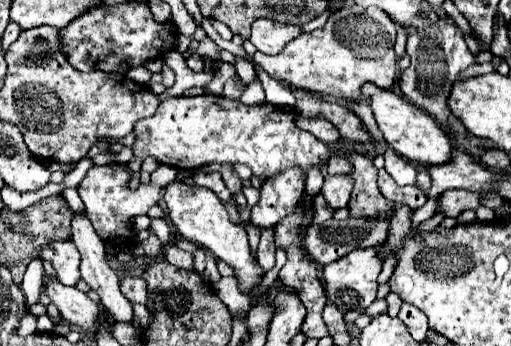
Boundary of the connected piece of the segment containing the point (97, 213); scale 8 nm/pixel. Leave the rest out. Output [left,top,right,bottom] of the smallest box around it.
[77,164,177,246]

